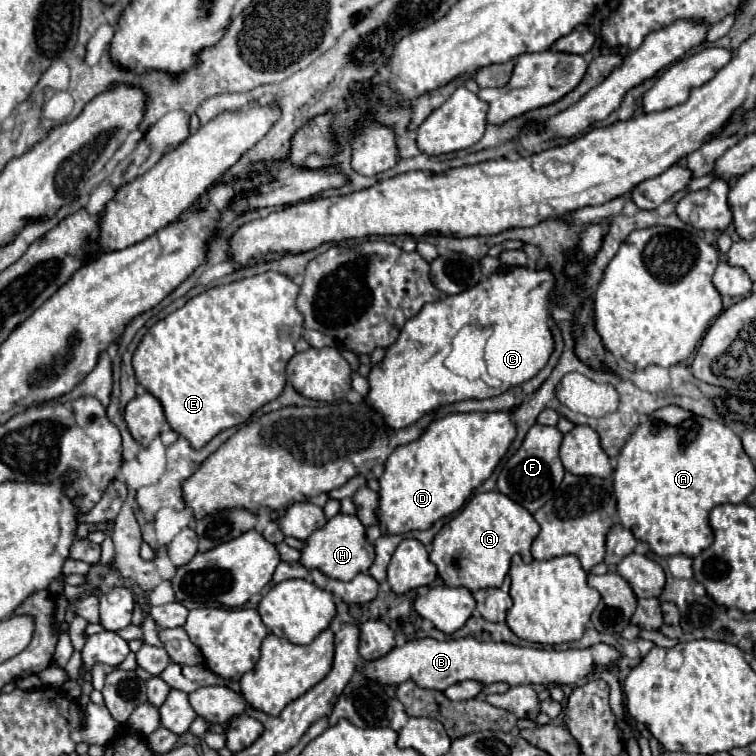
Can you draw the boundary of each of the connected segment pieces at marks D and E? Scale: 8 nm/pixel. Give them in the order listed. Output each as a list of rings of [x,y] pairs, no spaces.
[[[455,412],[429,424],[429,428],[413,442],[399,446],[385,462],[385,474],[379,478],[379,522],[387,526],[389,534],[403,534],[409,530],[427,530],[435,520],[457,512],[467,498],[479,488],[495,470],[499,460],[509,450],[517,436],[517,426],[511,412]]]
[[[265,272],[265,274],[243,278],[239,282],[231,282],[231,284],[225,284],[225,286],[215,286],[215,288],[211,288],[207,292],[201,292],[199,296],[191,298],[183,308],[175,310],[167,318],[153,324],[147,330],[147,334],[143,336],[143,340],[139,342],[139,346],[137,346],[135,354],[133,354],[133,370],[135,370],[137,382],[141,386],[145,386],[163,404],[163,412],[165,412],[165,418],[171,424],[171,428],[175,432],[183,434],[191,442],[191,446],[195,450],[205,446],[221,430],[243,424],[257,408],[261,408],[263,404],[275,400],[281,394],[281,390],[285,386],[285,364],[295,354],[295,342],[301,338],[301,332],[303,332],[303,314],[295,308],[297,294],[299,294],[299,286],[289,276],[285,276],[281,272]]]

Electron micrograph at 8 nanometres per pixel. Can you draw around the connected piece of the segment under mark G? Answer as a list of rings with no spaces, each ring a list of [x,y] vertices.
[[[491,490],[475,494],[457,516],[451,518],[435,536],[429,558],[435,562],[439,576],[447,586],[465,586],[471,592],[479,588],[499,588],[509,572],[511,556],[521,554],[531,562],[531,544],[539,534],[533,514],[509,496]]]

